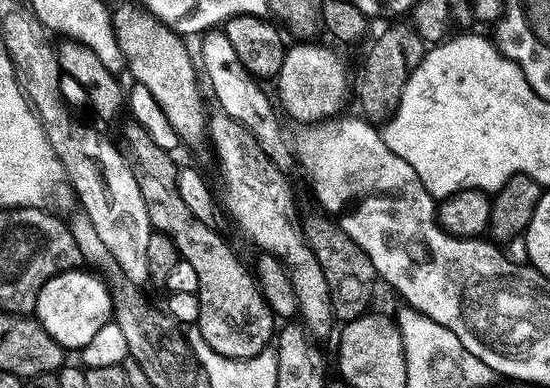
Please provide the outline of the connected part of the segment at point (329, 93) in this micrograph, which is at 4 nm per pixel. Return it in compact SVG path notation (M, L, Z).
M317 43L293 44L286 48L283 67L279 67L275 78L276 104L284 116L286 113L291 120L302 121L302 126L309 127L314 123L327 122L338 114L337 108L345 99L348 85L349 88L351 85L350 76L348 79L344 63L327 46L313 45Z

